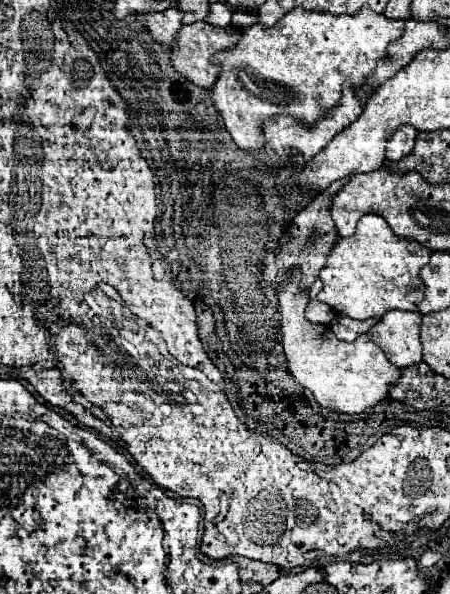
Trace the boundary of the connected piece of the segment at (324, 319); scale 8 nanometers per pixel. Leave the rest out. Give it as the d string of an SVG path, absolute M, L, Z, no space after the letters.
M319 277L315 279L315 283L311 285L311 299L309 299L309 305L307 305L307 311L305 311L305 317L311 321L311 323L323 323L323 325L329 325L333 321L333 309L329 305L323 305L317 301L317 293L321 291L321 281Z

